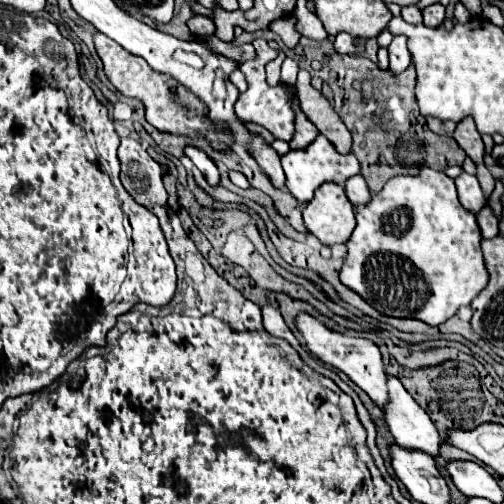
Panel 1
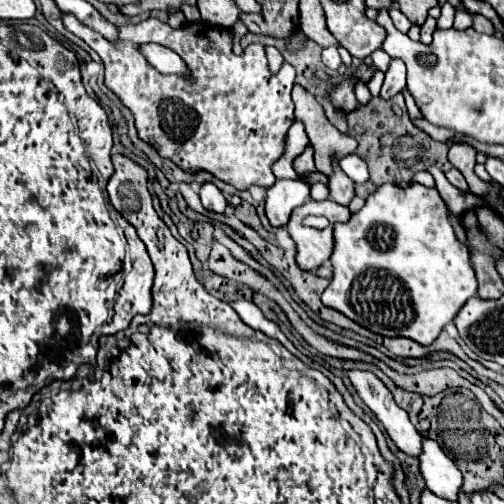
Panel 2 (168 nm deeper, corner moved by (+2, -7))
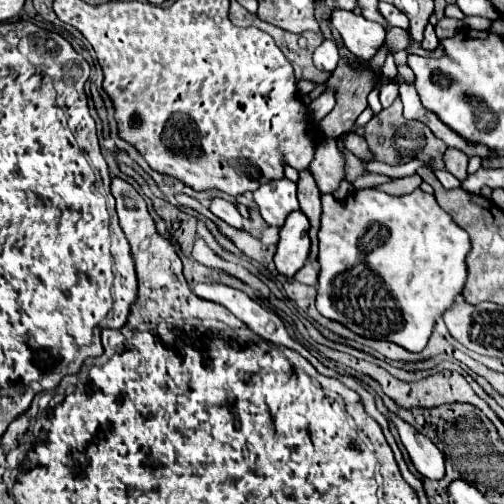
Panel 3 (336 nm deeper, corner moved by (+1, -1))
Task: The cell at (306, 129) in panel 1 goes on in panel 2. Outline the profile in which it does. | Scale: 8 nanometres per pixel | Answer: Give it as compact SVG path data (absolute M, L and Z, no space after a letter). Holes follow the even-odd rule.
M307 147L307 151L303 151L301 157L297 157L297 159L293 161L293 167L295 167L297 175L299 175L303 181L307 181L307 173L315 173L315 171L317 171L317 169L315 169L315 163L313 163L313 151L311 151L311 147Z

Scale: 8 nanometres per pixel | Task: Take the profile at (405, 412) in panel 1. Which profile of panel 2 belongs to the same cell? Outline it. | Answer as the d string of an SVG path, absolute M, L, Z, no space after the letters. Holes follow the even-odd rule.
M423 439L423 453L419 457L421 473L427 483L427 489L443 499L459 501L459 493L463 487L463 475L455 467L453 459L445 455L439 443L433 439Z

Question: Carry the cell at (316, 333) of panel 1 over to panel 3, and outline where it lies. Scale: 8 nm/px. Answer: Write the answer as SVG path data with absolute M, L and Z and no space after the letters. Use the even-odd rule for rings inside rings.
M388 411L388 419L396 425L402 445L406 447L414 467L430 479L442 479L444 477L444 455L440 453L440 449L434 445L434 441L430 441L428 437L420 435L410 423L406 423L404 419L400 419L398 415Z

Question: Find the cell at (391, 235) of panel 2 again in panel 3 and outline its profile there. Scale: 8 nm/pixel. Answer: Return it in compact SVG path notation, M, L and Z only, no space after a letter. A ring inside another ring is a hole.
M420 187L402 197L388 195L380 189L360 189L342 203L332 195L322 195L322 209L322 225L318 231L318 261L322 269L316 309L362 337L388 339L408 351L422 351L436 319L454 303L468 281L466 259L472 247L466 231L452 221L436 203L434 195L424 193Z

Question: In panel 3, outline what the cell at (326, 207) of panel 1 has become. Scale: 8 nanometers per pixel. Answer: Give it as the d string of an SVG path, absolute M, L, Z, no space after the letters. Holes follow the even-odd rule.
M300 209L292 211L286 217L286 223L280 229L278 251L274 255L276 269L282 275L292 277L298 269L302 269L308 263L310 247L312 247L308 229L310 229L310 221Z

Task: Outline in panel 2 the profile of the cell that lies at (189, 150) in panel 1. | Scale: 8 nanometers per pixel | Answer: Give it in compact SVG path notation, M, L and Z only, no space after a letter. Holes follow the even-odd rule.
M205 183L203 189L199 191L201 195L201 201L203 201L203 207L207 211L213 211L213 213L225 213L227 211L227 201L223 197L223 193L215 187L213 183Z

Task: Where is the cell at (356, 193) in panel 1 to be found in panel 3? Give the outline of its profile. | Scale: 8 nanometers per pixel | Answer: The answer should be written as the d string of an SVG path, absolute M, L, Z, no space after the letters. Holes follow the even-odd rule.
M326 137L318 147L316 147L316 155L314 161L310 163L310 171L318 183L318 189L322 193L334 193L340 183L346 179L344 173L344 161L346 155L342 149L338 149L336 139Z

